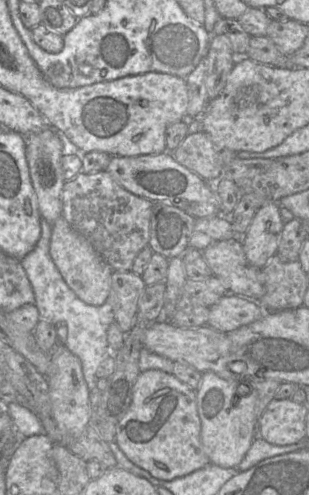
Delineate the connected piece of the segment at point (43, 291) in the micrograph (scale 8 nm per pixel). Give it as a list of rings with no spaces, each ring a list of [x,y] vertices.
[[[41,218],[40,239],[20,262],[31,283],[35,295],[34,305],[39,311],[40,320],[55,326],[66,326],[67,338],[64,345],[79,358],[87,388],[92,391],[97,389],[96,371],[100,363],[108,356],[114,358],[114,352],[109,349],[107,341],[108,327],[115,322],[113,308],[109,303],[102,306],[87,305],[68,287],[50,255],[51,233],[52,225]]]

